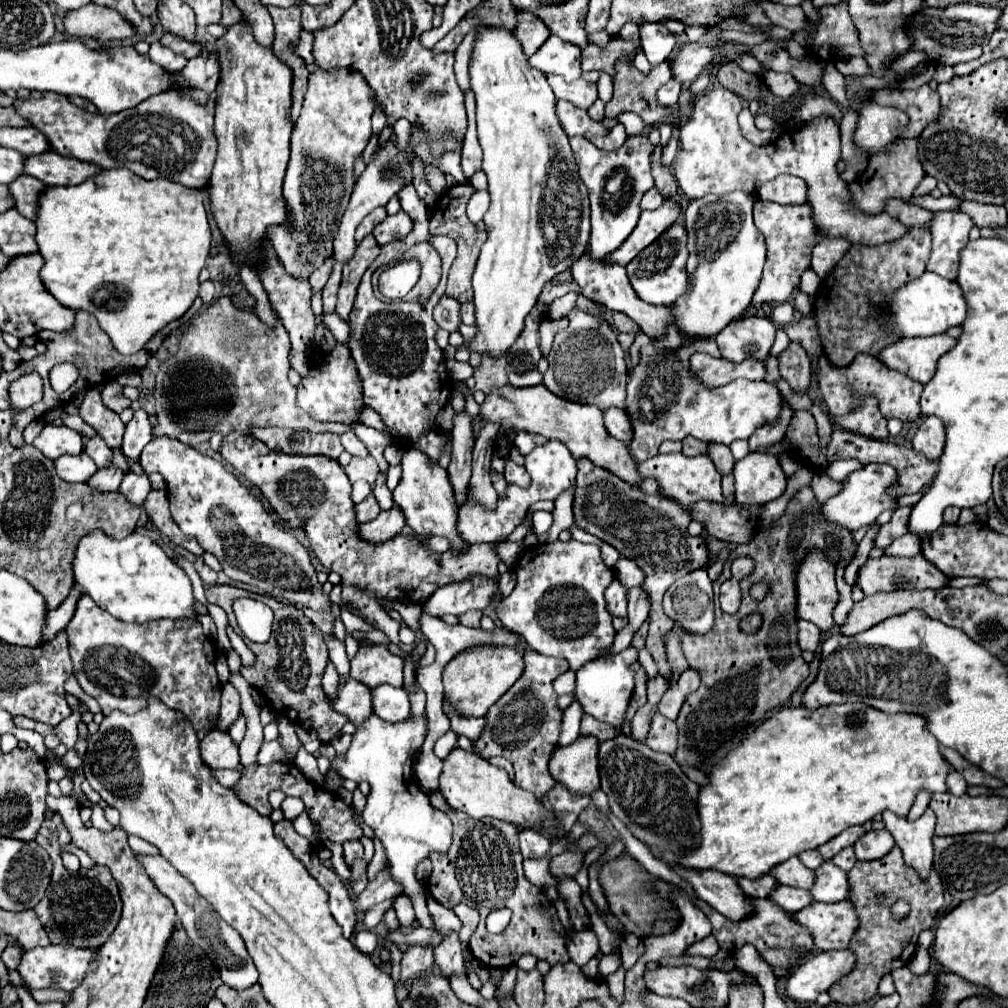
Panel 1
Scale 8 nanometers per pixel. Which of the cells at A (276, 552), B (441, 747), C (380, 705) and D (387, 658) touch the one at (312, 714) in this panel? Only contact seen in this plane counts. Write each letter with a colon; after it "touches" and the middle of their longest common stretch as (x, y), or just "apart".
A: touches (282, 600)
B: apart
C: apart
D: apart

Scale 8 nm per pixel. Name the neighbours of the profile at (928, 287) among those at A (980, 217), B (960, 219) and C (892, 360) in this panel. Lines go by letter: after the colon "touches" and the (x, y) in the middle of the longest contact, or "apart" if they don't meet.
A: apart
B: touches (940, 275)
C: touches (923, 335)

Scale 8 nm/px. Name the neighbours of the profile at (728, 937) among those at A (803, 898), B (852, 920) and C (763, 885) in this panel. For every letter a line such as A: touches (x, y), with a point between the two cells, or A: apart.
A: touches (779, 906)
B: touches (808, 930)
C: touches (760, 898)

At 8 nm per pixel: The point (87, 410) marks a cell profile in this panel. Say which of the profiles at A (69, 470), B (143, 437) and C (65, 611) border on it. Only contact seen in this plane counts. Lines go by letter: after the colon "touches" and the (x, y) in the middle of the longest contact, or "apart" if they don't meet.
A: apart
B: touches (122, 437)
C: apart

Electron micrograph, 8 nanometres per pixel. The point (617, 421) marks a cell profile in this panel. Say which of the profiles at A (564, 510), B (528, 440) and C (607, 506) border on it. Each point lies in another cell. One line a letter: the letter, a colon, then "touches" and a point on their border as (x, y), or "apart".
A: apart
B: apart
C: apart

